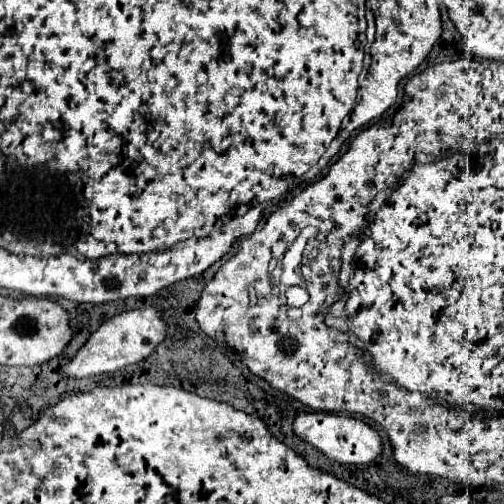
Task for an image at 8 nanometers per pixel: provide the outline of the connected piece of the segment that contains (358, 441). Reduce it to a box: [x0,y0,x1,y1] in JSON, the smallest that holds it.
[294,411,382,465]

